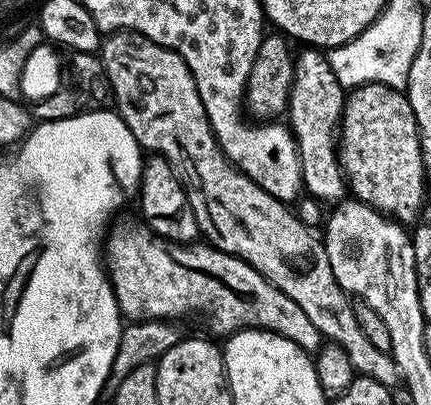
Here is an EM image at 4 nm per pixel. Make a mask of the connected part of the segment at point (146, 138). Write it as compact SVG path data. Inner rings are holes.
M114 31L110 37L103 40L98 59L106 68L110 95L113 100L116 98L115 110L130 129L130 133L134 133L141 148L145 152L152 151L148 153L153 156L165 159L170 169L174 169L182 189L188 195L190 209L194 209L194 217L200 226L200 235L218 250L225 251L228 255L239 255L255 271L262 273L266 281L282 289L282 293L286 293L286 297L290 297L290 301L295 301L302 309L302 313L310 317L314 329L318 329L327 342L336 343L342 349L346 349L346 357L350 357L356 372L390 389L395 388L395 383L396 385L398 383L396 363L389 352L377 349L368 340L366 333L362 333L358 317L354 317L352 299L348 292L342 289L342 285L338 285L334 269L330 269L330 257L326 257L321 236L317 232L315 235L312 232L315 230L309 224L303 223L295 210L289 209L282 201L266 193L266 189L250 181L250 177L242 174L224 156L224 150L220 148L214 133L210 130L210 121L206 117L202 97L198 97L194 77L179 53L141 35L133 34L130 37L129 32Z

